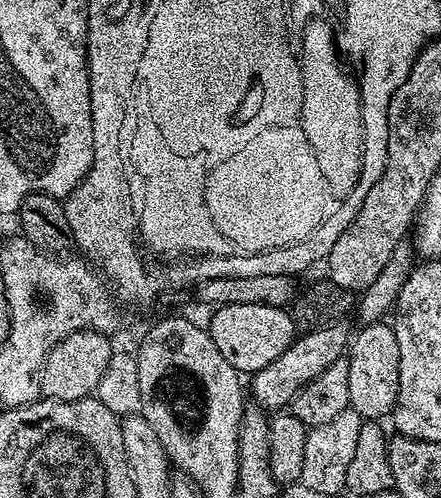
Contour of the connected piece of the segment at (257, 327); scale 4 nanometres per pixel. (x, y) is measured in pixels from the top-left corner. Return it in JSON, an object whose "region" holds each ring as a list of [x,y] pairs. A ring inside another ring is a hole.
{"region":[[[225,305],[215,307],[209,330],[213,345],[217,345],[221,357],[240,373],[254,373],[265,369],[297,338],[297,328],[291,320],[290,310],[269,305]],[[247,371],[247,372],[246,372]]]}

